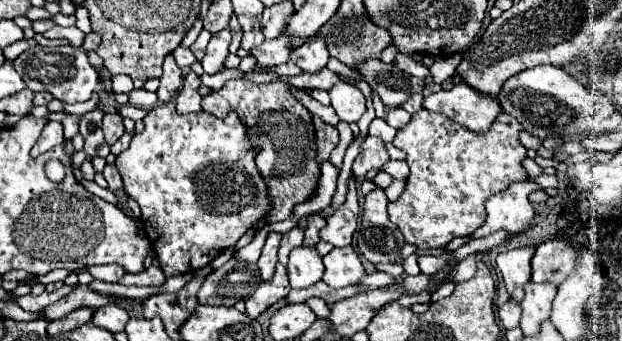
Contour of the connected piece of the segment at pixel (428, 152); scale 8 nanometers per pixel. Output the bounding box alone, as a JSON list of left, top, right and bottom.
[389,110,527,248]

